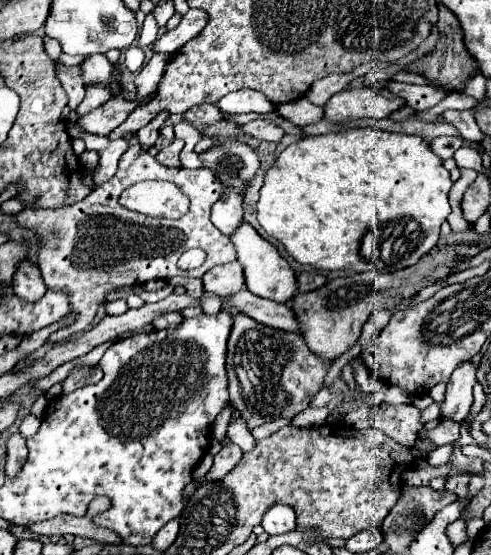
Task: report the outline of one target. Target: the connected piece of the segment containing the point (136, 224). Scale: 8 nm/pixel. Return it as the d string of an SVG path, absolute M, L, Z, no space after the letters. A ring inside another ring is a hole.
M136 134L128 140L128 150L122 154L120 162L118 162L118 170L116 174L104 182L102 186L96 186L90 196L86 196L86 200L66 206L66 208L58 208L58 210L42 210L42 208L24 208L20 214L16 214L16 222L20 226L26 228L34 228L38 230L44 240L42 240L42 248L40 248L40 272L42 278L46 282L46 286L50 290L62 290L70 296L70 312L68 314L76 314L78 318L66 326L60 328L56 332L50 334L50 344L58 344L64 342L68 338L72 338L72 334L80 334L86 328L90 328L94 314L98 310L98 306L104 302L106 292L122 288L122 286L134 286L134 284L144 284L148 280L170 280L178 274L182 274L182 270L176 266L180 254L188 248L202 248L206 252L206 260L200 268L196 270L188 270L186 276L192 278L202 278L202 274L206 274L210 268L218 266L218 264L226 264L226 262L234 262L234 244L228 236L224 236L222 232L218 232L218 228L212 226L210 222L210 210L212 204L218 202L222 196L226 194L226 186L208 170L208 168L198 168L198 170L186 170L186 168L166 168L162 166L150 152L142 152L136 140ZM142 180L168 180L172 184L176 184L188 198L190 198L190 210L186 216L178 218L178 220L166 220L166 218L148 218L142 216L138 212L126 210L124 206L118 204L118 198L122 194L122 190L130 188L136 182Z

